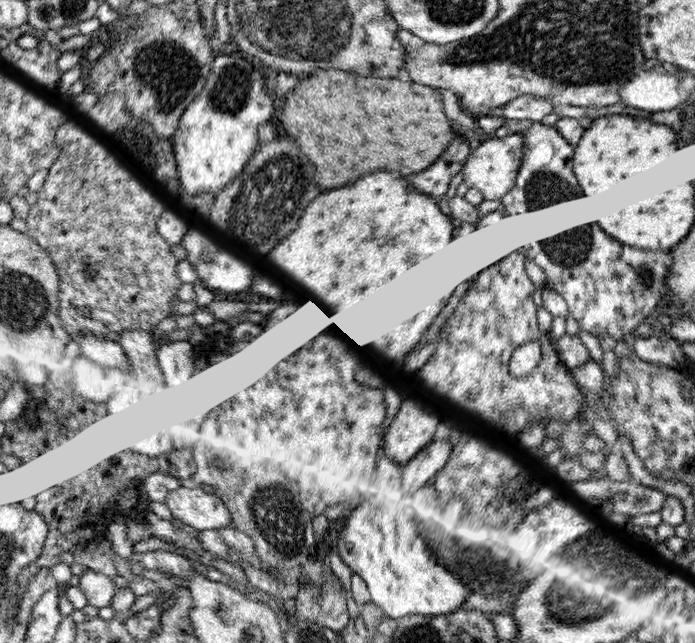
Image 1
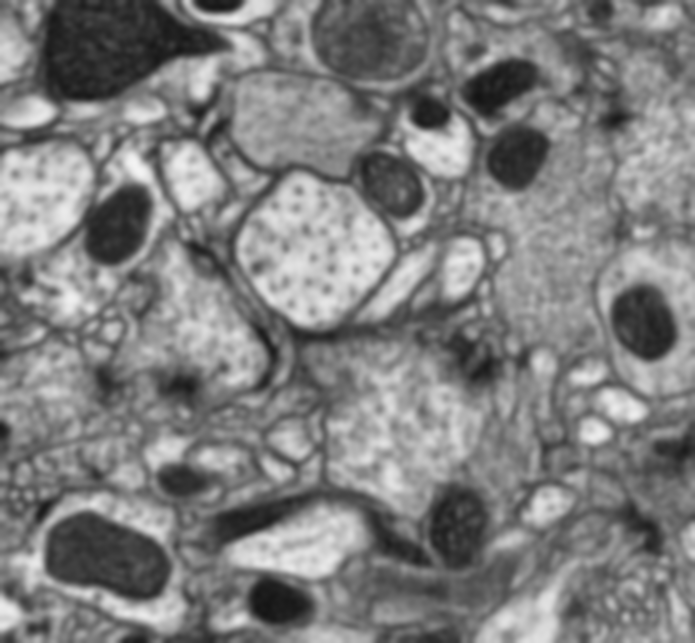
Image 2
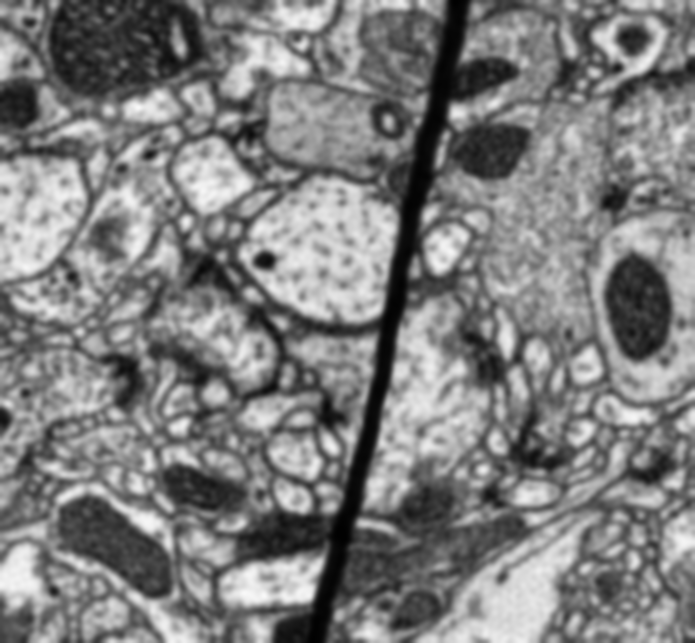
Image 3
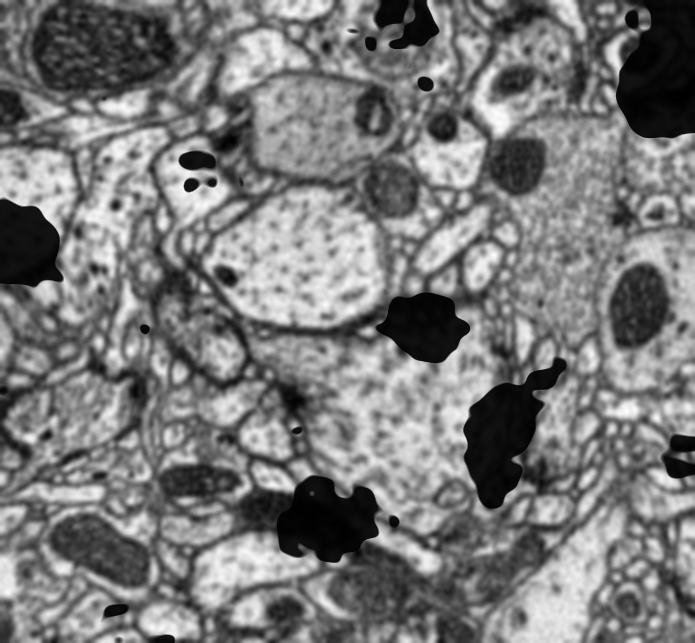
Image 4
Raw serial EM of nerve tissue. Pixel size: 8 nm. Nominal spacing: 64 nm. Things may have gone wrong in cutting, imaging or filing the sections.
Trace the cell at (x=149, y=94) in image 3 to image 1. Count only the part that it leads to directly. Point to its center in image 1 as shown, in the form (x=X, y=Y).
(x=522, y=108)

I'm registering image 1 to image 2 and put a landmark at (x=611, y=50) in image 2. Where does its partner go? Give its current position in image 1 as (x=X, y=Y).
(x=59, y=48)

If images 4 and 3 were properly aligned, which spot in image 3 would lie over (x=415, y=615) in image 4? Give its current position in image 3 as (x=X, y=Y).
(x=382, y=589)

